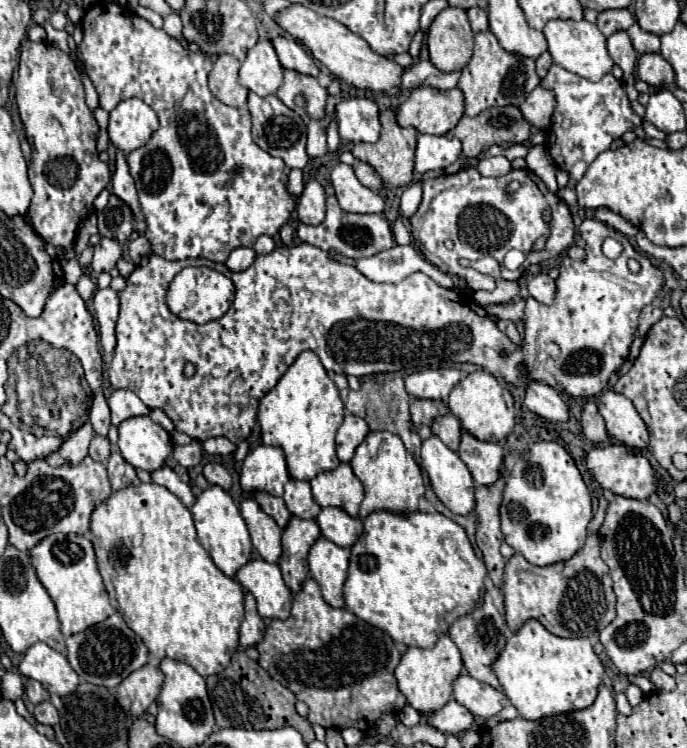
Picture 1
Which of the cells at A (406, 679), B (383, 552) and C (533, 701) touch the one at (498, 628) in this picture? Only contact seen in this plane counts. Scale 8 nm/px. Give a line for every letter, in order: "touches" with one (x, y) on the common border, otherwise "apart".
A: touches (458, 650)
B: touches (466, 614)
C: touches (496, 659)

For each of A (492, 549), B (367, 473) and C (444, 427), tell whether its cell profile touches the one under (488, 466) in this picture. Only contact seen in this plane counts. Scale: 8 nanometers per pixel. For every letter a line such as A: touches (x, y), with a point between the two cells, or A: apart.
A: touches (490, 483)
B: apart
C: touches (460, 441)

